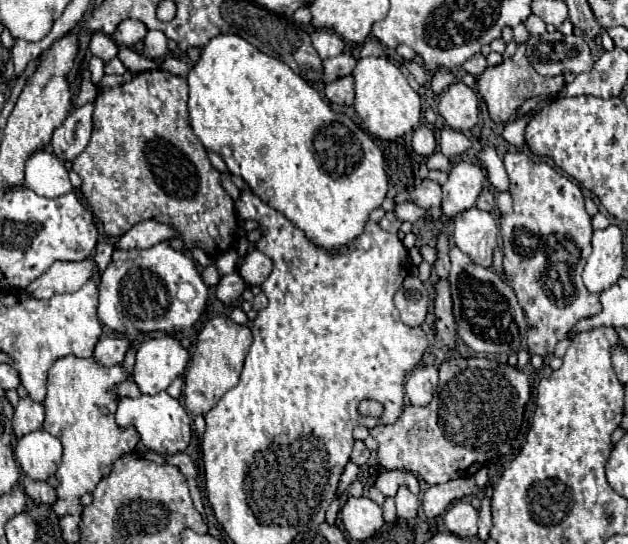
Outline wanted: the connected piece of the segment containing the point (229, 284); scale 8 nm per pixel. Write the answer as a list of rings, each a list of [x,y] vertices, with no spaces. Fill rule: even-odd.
[[[238,273],[224,275],[224,277],[220,279],[218,287],[216,287],[216,297],[218,297],[220,301],[224,301],[224,303],[232,303],[232,301],[236,301],[236,299],[242,295],[244,287],[246,287],[246,285],[244,285],[244,281],[242,281],[242,277],[240,277]]]

